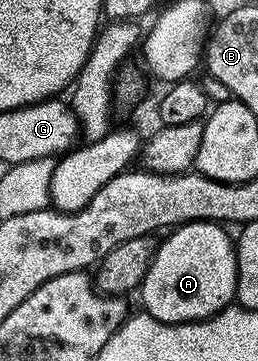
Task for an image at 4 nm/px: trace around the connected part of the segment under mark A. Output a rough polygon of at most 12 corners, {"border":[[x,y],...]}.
{"border":[[193,221],[157,242],[141,308],[165,325],[235,300],[236,245]]}

